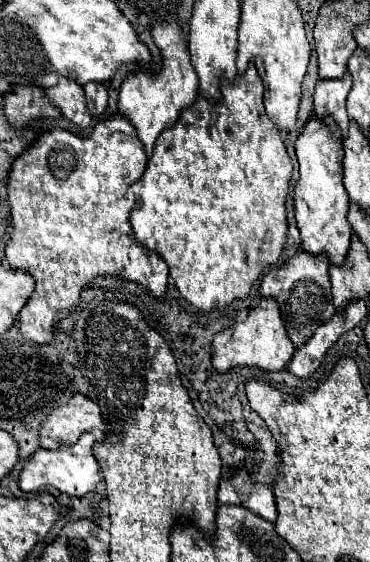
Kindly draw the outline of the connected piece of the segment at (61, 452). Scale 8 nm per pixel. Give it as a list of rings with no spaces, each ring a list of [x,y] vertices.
[[[84,432],[80,436],[80,440],[76,444],[60,444],[56,450],[46,450],[46,448],[38,448],[28,462],[24,464],[22,472],[20,472],[20,480],[18,486],[22,492],[38,492],[42,488],[56,488],[60,492],[66,492],[70,496],[84,496],[88,492],[94,492],[100,478],[100,466],[96,462],[96,458],[92,456],[92,444],[94,444],[94,434]]]

